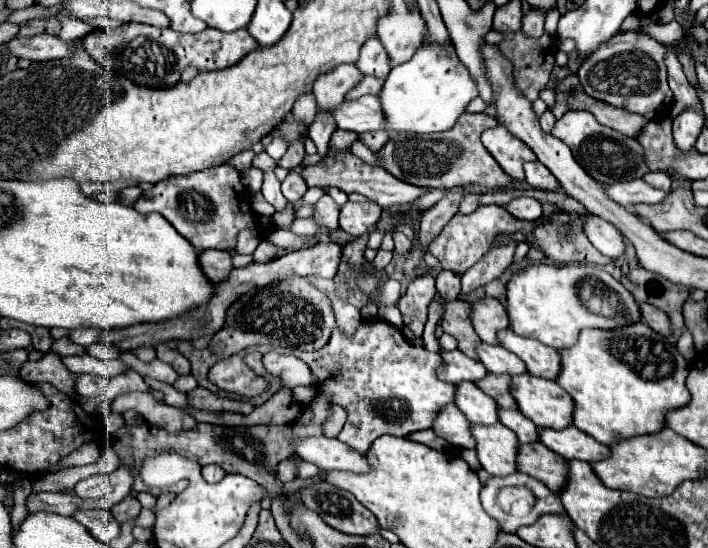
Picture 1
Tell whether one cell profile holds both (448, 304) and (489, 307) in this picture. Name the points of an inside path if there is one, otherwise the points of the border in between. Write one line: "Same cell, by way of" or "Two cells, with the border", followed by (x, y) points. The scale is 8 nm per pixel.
Two cells, with the border (470, 304), (471, 310), (469, 311), (469, 319), (471, 320), (472, 328), (475, 330), (476, 336), (480, 337), (480, 341)

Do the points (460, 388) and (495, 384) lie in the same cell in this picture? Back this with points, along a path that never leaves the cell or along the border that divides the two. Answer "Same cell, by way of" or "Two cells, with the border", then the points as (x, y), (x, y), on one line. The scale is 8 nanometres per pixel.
Two cells, with the border (475, 382), (475, 385), (483, 393), (486, 393), (495, 400), (498, 408)

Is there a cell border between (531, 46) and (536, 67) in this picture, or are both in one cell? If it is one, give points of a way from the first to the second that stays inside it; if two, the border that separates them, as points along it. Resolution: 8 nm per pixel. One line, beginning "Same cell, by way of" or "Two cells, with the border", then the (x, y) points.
Same cell, by way of (534, 57)

